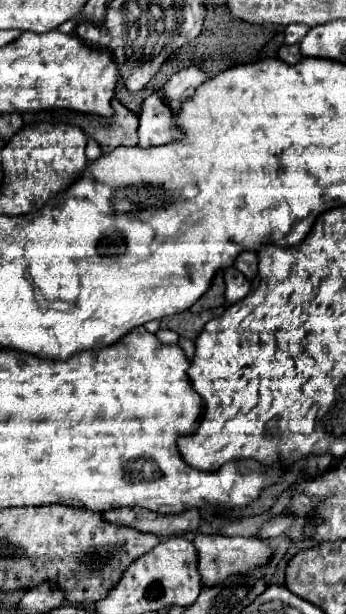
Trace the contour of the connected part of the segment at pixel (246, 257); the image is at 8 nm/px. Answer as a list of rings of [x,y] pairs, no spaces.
[[[244,251],[244,253],[236,259],[234,267],[240,269],[240,273],[244,273],[244,277],[248,277],[248,279],[252,281],[252,279],[256,277],[256,273],[258,273],[258,257],[256,257],[256,253]]]

